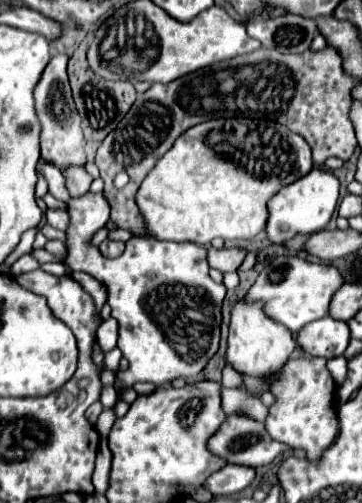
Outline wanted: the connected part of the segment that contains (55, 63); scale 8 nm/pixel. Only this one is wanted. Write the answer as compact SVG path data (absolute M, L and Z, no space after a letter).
M54 55L48 63L48 67L42 73L40 85L36 87L36 113L40 117L42 133L40 133L40 149L42 149L42 159L50 165L56 165L58 169L66 165L84 165L86 155L84 155L84 145L82 145L82 129L80 129L80 119L72 101L72 91L68 83L68 73L66 73L66 55Z

